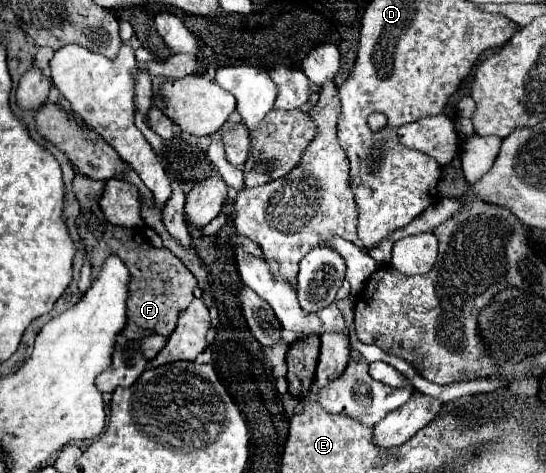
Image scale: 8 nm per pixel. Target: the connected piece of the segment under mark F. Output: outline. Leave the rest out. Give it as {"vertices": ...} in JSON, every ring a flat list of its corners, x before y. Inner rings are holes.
{"vertices":[[75,174,73,180,73,192,81,204,81,214,77,216,77,228,79,236,83,238,87,252,91,250,91,264,93,264,93,278,97,276,103,260,109,254,117,254,131,272,131,284,129,284,129,298,127,298,127,326,123,328,121,336,125,340,137,340,145,332,157,332,161,336,169,336,177,324,177,316,181,310,185,310,193,302,193,290,197,288,197,280,193,274,183,266,183,262,173,256,167,248,155,248,151,242,143,236,139,230,113,226,111,222,105,222,99,200,103,196,105,182,83,178,83,174],[87,214,93,222,87,222]]}

